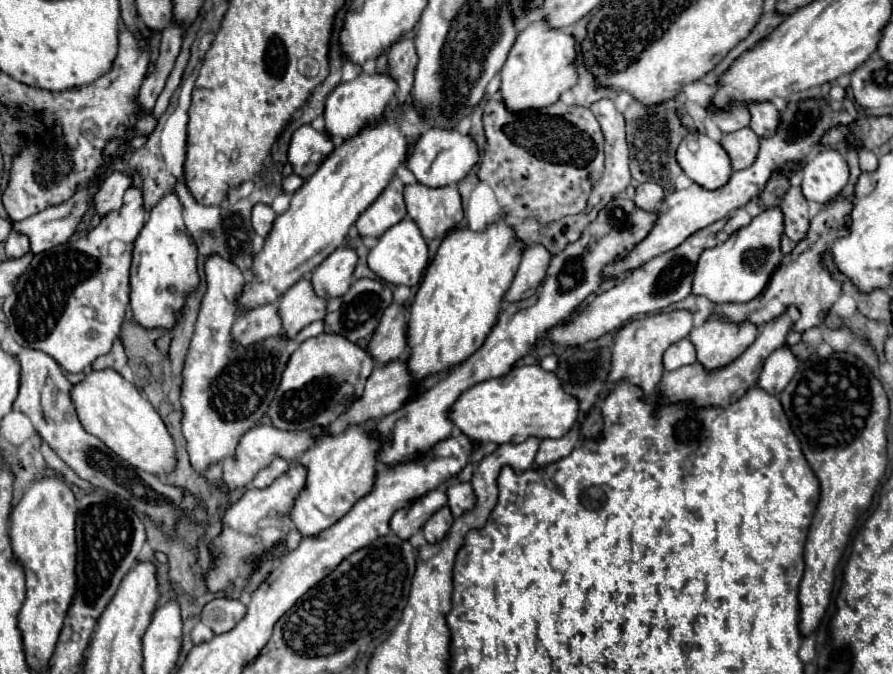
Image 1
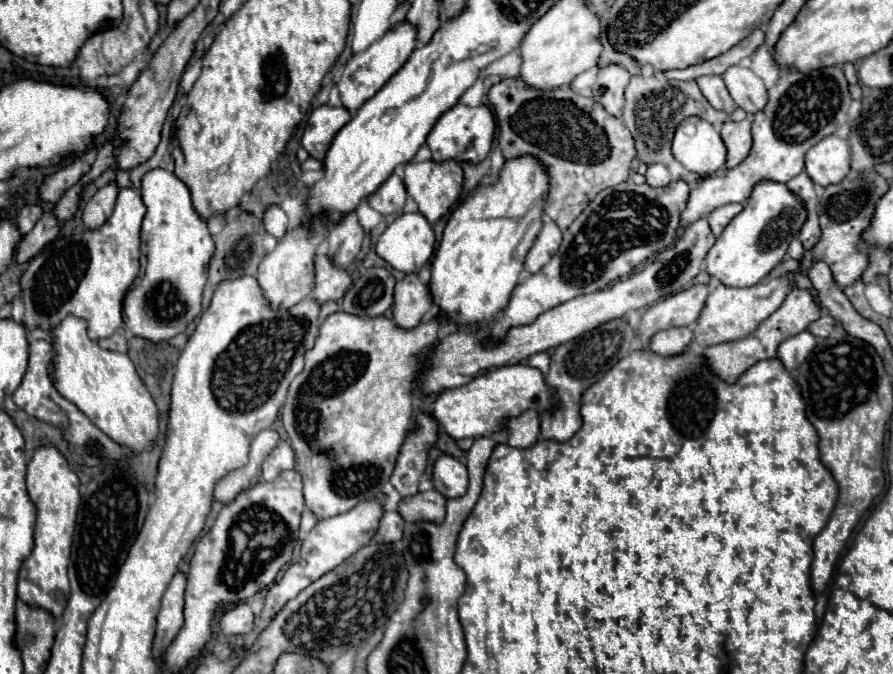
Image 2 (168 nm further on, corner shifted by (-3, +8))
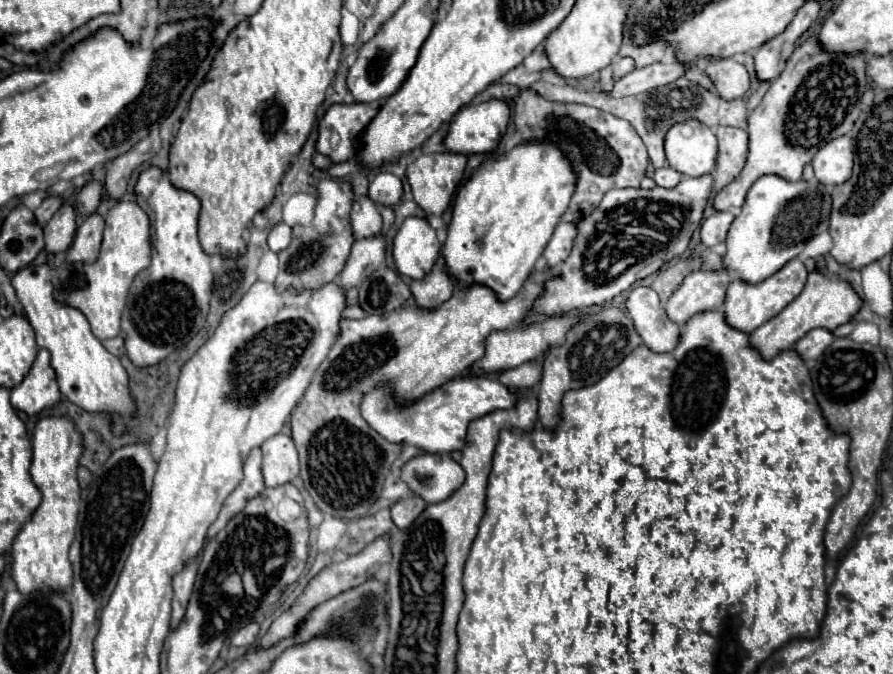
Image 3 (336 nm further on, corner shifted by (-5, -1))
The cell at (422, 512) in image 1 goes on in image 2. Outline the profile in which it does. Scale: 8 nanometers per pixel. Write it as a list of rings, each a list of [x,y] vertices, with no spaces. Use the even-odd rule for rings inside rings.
[[[398,510],[384,512],[380,520],[380,530],[378,530],[386,542],[398,542],[404,534],[404,518],[400,516]]]

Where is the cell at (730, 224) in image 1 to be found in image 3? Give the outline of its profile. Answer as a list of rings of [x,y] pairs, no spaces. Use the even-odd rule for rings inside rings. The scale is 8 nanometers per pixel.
[[[716,211],[708,219],[704,219],[702,229],[700,229],[702,243],[706,247],[714,247],[714,245],[722,243],[726,239],[726,233],[728,233],[732,221],[734,221],[734,215],[728,211]]]

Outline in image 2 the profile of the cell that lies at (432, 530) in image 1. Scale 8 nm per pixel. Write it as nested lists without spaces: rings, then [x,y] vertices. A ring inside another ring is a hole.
[[[436,490],[418,492],[416,496],[402,498],[398,512],[406,522],[432,520],[434,524],[440,524],[440,520],[444,520],[444,500],[446,498]]]

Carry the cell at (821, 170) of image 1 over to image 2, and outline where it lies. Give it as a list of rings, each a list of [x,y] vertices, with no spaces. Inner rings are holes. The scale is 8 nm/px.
[[[826,136],[806,152],[806,174],[814,184],[826,188],[844,180],[850,168],[850,144],[836,136]]]

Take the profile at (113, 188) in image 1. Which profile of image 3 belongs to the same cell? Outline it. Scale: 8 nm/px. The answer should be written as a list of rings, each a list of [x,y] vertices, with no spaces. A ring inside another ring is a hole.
[[[100,215],[88,217],[80,227],[78,227],[78,237],[74,235],[74,241],[68,249],[66,263],[86,263],[86,261],[96,261],[100,243],[102,243],[102,231],[104,231],[104,219]]]

